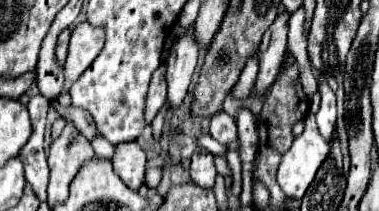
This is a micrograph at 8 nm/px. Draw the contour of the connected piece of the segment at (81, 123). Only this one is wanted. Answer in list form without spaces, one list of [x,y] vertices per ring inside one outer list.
[[[70,105],[70,107],[62,107],[60,111],[64,111],[62,117],[64,117],[64,119],[70,119],[70,121],[76,125],[76,129],[78,129],[82,135],[86,135],[90,141],[94,141],[96,137],[102,137],[102,133],[98,131],[94,119],[92,119],[84,109],[78,109],[78,107]]]

